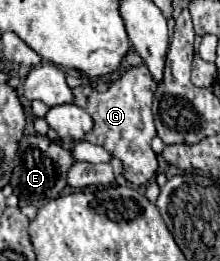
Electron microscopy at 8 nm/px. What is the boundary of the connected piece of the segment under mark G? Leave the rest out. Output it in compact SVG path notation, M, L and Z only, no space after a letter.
M139 65L139 67L131 69L131 71L127 71L105 93L97 93L91 87L75 87L73 89L75 103L81 109L85 109L93 117L93 121L95 121L95 127L93 127L91 133L85 135L85 141L103 147L111 157L117 157L123 163L123 167L125 167L125 179L129 183L133 183L133 185L145 185L151 177L155 177L155 171L157 171L157 155L151 149L151 139L157 135L155 133L155 125L153 125L153 111L151 111L155 89L157 89L157 83L149 77L149 71L145 69L145 65Z

